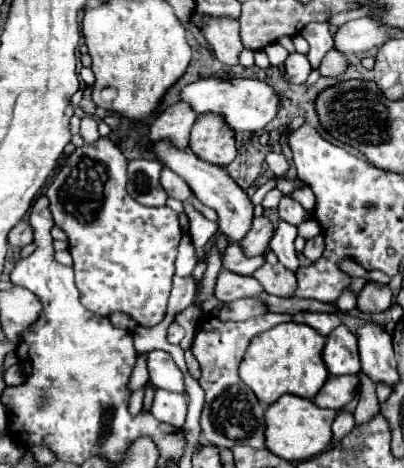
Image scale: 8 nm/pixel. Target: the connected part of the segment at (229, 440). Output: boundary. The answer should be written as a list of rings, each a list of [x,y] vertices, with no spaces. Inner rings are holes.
[[[266,312],[263,315],[244,320],[244,322],[222,322],[216,316],[210,320],[202,320],[196,338],[192,344],[192,354],[200,362],[202,378],[200,386],[206,392],[204,410],[200,416],[202,438],[216,448],[234,448],[238,444],[246,444],[252,448],[264,448],[264,406],[252,394],[252,390],[240,380],[238,364],[250,344],[250,340],[270,330],[276,324],[290,322],[292,316],[288,313]]]

